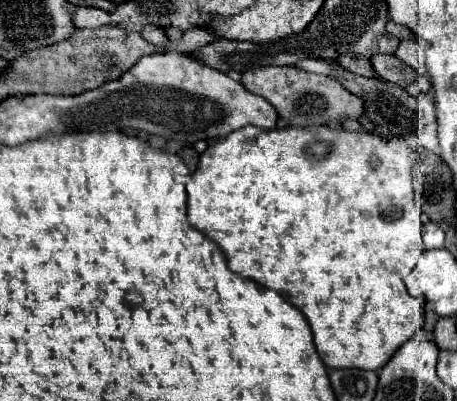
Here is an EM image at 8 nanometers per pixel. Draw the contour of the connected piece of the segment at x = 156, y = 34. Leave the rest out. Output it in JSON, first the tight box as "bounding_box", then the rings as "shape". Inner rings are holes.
{"bounding_box":[142,25,166,45],"shape":[[[154,25],[144,27],[144,29],[142,29],[142,37],[148,39],[148,43],[152,43],[152,45],[162,45],[162,43],[166,41],[164,31],[162,31],[160,27],[154,27]]]}

